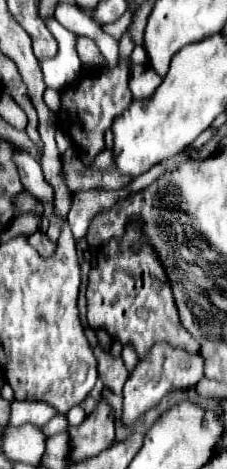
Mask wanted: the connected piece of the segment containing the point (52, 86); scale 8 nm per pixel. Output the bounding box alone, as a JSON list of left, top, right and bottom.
[39,16,81,114]

